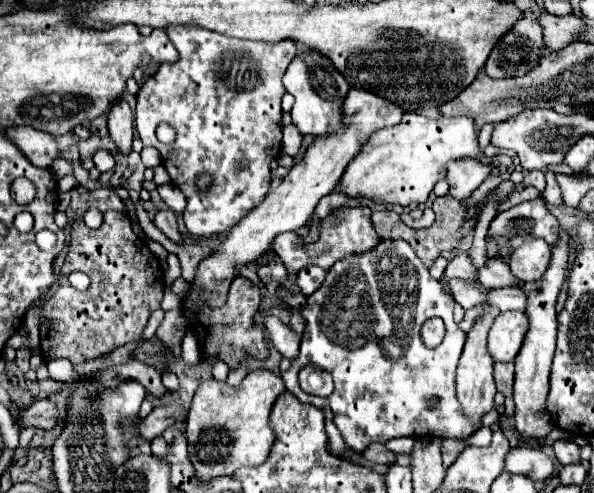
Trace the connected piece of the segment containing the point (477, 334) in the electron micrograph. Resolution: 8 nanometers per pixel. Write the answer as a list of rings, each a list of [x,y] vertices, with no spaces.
[[[490,308],[472,326],[472,330],[468,332],[464,352],[462,352],[460,362],[458,362],[458,372],[456,372],[456,396],[458,396],[458,402],[462,406],[464,416],[474,424],[476,430],[482,426],[482,416],[494,408],[494,394],[496,394],[496,386],[494,386],[494,380],[492,380],[492,364],[494,362],[492,362],[492,358],[490,358],[490,354],[486,350],[486,336],[488,336],[488,330],[490,330],[494,318],[498,316],[498,312],[500,312],[498,308]]]

